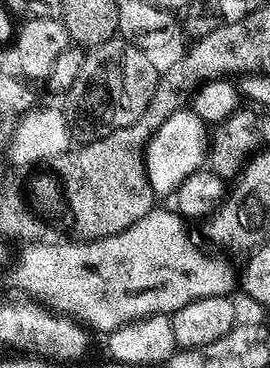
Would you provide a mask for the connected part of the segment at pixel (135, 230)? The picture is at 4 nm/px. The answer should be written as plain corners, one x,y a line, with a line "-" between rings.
153,207
134,226
122,230
122,234
107,236
101,240
77,239
76,244
52,244
53,242
32,242
20,256
20,284
29,297
47,306
57,314
67,314
73,320
97,328
107,334
124,324
133,324
146,316
168,316
182,310
198,298
228,296
231,288
238,284
238,272
224,260
207,256
188,237
189,225
185,217
175,210

